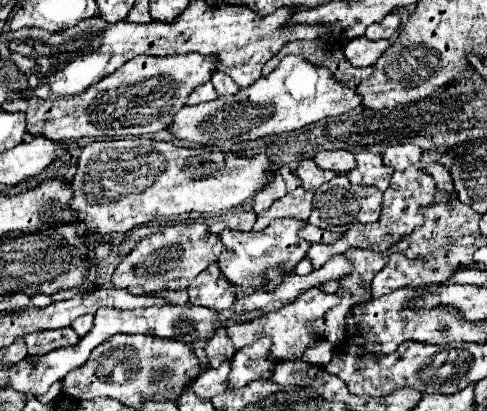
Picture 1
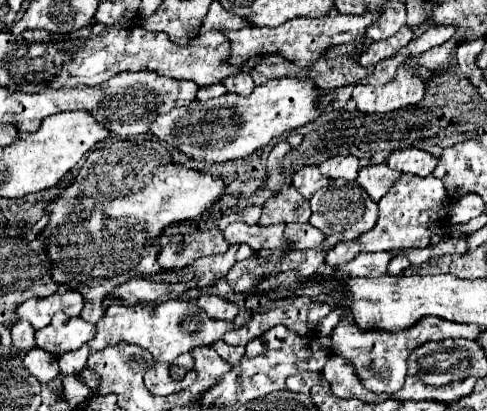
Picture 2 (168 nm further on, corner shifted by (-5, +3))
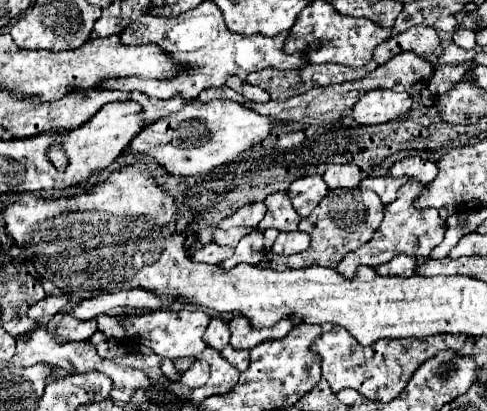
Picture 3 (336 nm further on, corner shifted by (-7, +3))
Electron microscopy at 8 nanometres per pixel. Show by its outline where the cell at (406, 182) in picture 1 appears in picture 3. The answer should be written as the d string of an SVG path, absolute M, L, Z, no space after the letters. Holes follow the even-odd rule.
M412 179L404 185L404 189L400 189L398 199L392 205L386 205L384 221L382 221L380 229L376 231L376 235L372 237L372 241L364 243L360 249L348 253L348 257L344 257L344 261L338 265L338 273L342 277L352 279L360 265L368 265L368 267L384 265L400 253L410 255L410 257L428 257L432 253L432 249L442 243L446 223L440 221L440 215L436 213L436 209L416 209L412 205L412 201L420 195L420 189L426 189L426 187Z

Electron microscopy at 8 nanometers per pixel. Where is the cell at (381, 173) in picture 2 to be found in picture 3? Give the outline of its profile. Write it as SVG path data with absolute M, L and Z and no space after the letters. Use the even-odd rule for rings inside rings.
M366 177L360 181L360 189L372 189L374 193L378 193L378 197L382 199L384 205L392 203L396 199L396 193L398 189L406 183L408 179L406 177L400 177L400 179L394 179L394 177Z

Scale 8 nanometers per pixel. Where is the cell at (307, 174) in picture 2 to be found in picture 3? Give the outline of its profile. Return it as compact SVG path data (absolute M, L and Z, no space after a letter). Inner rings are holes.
M310 175L310 177L302 177L296 179L290 187L288 187L288 197L296 209L296 213L300 217L308 217L314 207L326 197L328 187L324 185L320 175Z

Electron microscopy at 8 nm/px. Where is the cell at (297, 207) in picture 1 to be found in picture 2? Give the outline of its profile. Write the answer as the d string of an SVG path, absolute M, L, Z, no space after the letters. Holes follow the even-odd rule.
M286 187L280 195L270 197L262 207L262 217L258 225L268 227L276 223L308 223L310 205L298 193L296 187Z

